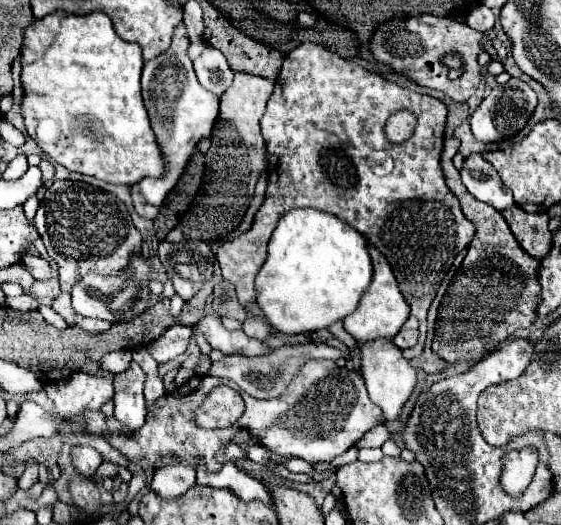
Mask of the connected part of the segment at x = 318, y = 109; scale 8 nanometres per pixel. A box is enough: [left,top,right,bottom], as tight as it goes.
[217,42,475,344]

